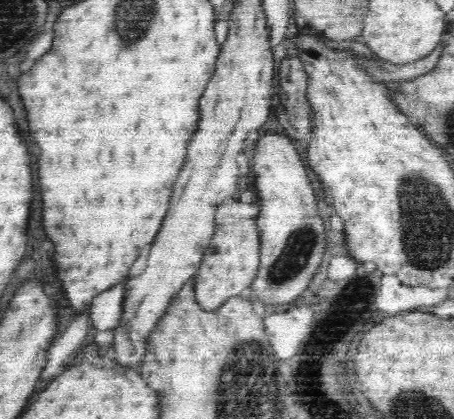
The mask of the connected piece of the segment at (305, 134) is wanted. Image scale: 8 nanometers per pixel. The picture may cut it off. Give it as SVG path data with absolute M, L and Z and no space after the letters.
M287 55L279 66L280 104L286 106L284 114L276 114L286 136L300 142L298 152L307 158L307 143L311 138L311 110L306 102L307 74L296 56Z

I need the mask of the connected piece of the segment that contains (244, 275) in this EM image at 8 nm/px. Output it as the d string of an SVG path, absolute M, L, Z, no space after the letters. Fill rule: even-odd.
M228 202L228 204L222 204L220 208L218 208L218 212L216 212L215 216L215 225L217 228L215 229L214 237L212 238L209 248L206 250L206 254L204 258L201 260L202 264L200 269L198 270L197 275L193 276L193 285L195 297L198 304L202 304L202 308L205 310L214 310L216 308L220 308L226 300L230 300L232 296L239 296L243 294L244 291L247 291L250 284L254 280L254 277L258 274L258 268L260 268L260 248L261 248L261 237L258 235L258 226L257 226L257 218L261 213L260 204L242 204L242 202Z

